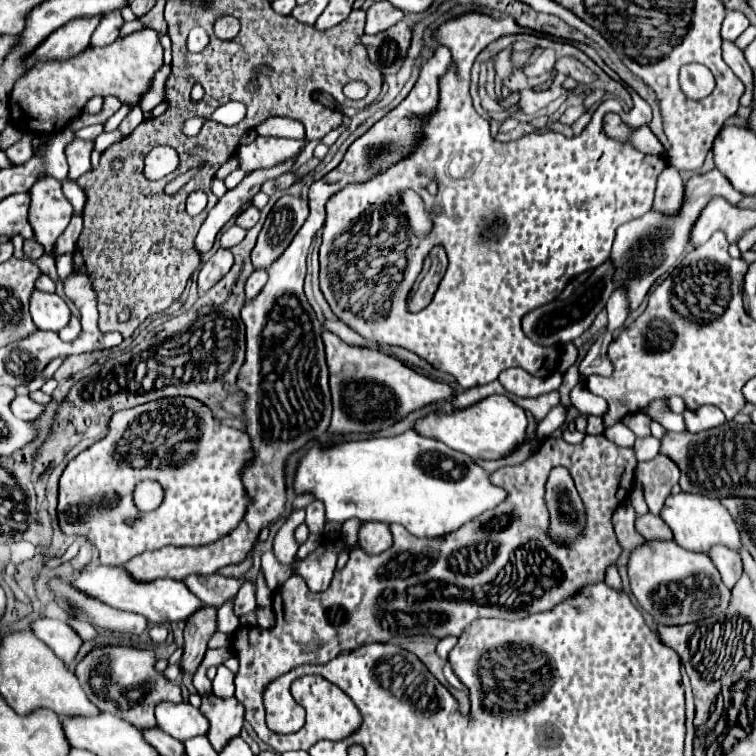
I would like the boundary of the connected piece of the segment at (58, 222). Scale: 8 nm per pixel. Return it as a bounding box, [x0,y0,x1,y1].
[29,178,73,252]

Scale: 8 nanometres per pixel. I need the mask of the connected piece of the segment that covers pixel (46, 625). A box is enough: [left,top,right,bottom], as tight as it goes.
[31,618,81,664]

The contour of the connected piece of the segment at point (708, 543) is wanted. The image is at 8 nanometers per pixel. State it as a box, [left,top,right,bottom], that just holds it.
[661,492,741,552]

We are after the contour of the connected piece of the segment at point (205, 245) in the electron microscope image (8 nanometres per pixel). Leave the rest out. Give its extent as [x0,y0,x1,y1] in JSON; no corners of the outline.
[195,160,295,254]

